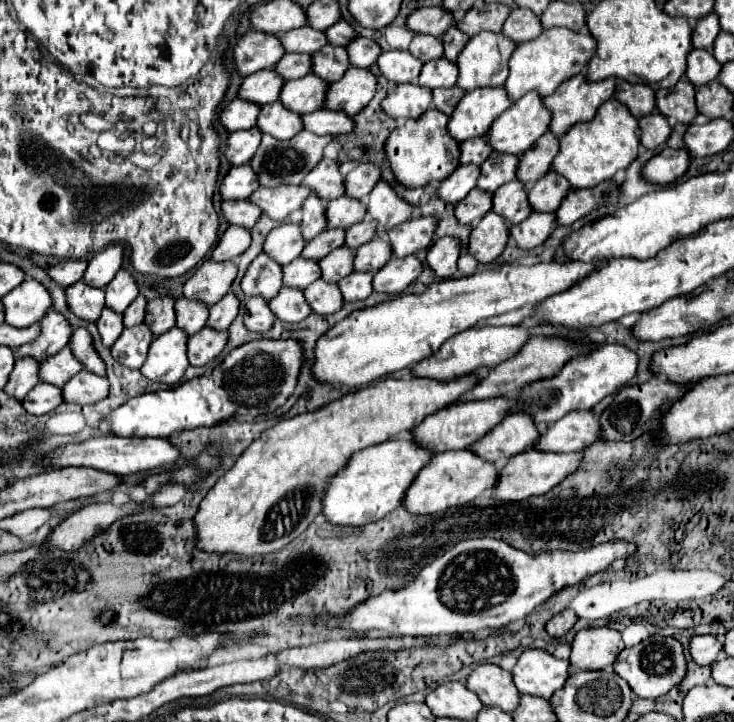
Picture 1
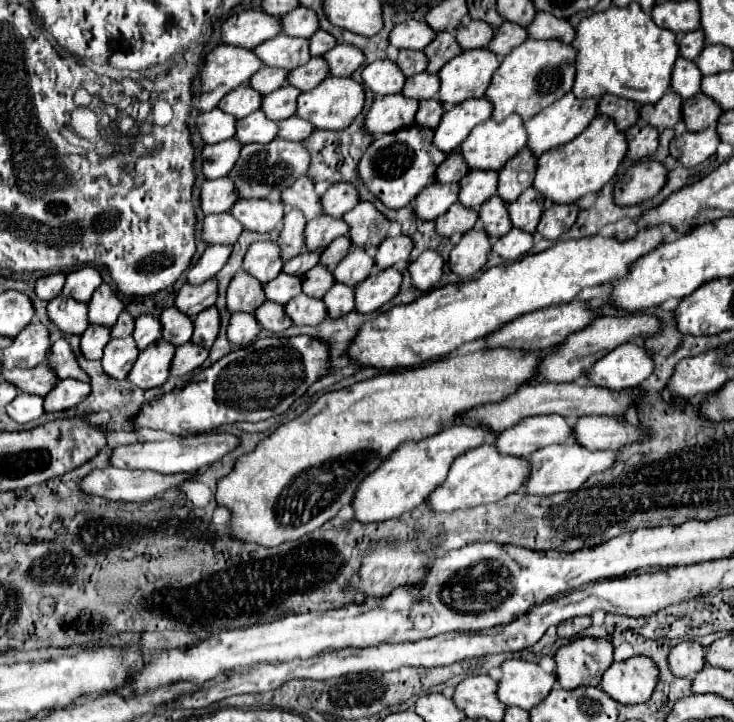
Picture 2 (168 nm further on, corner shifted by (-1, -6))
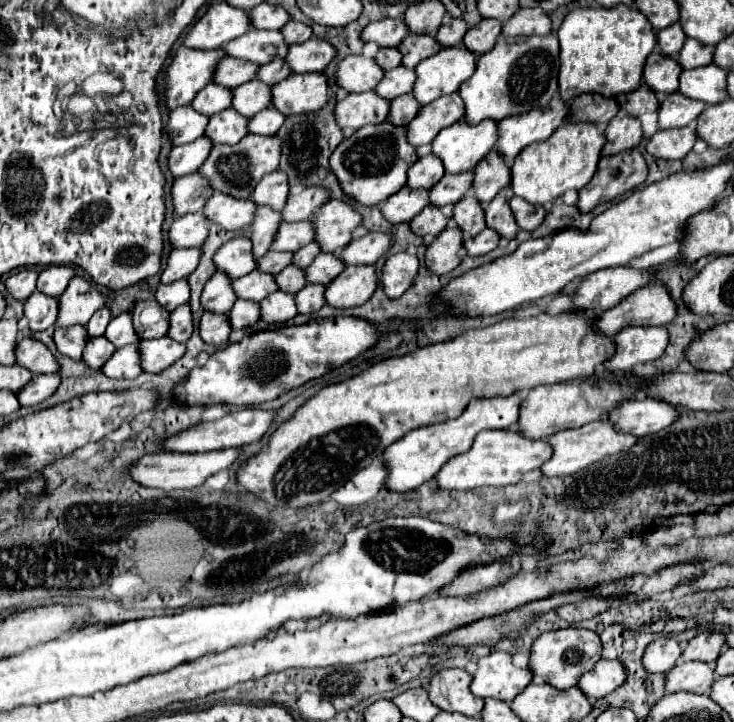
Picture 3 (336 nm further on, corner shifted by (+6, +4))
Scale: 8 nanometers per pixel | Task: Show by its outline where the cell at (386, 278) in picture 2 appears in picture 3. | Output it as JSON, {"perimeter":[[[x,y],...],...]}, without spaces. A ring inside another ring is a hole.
{"perimeter":[[[353,266],[345,268],[325,292],[327,304],[335,308],[353,308],[365,304],[377,288],[375,266]]]}

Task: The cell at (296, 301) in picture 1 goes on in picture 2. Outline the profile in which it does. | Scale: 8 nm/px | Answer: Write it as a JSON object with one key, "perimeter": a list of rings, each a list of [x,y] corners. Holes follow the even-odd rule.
{"perimeter":[[[264,302],[254,312],[254,318],[260,324],[260,328],[270,330],[270,332],[282,332],[288,326],[292,326],[292,322],[288,322],[288,316],[284,314],[284,308],[276,306],[276,302]]]}

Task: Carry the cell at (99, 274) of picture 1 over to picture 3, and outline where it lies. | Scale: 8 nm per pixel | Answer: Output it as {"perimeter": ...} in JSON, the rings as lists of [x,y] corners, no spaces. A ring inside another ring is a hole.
{"perimeter":[[[49,266],[39,274],[37,280],[37,290],[49,294],[49,296],[61,296],[65,288],[69,286],[69,280],[75,276],[73,268],[65,266]]]}

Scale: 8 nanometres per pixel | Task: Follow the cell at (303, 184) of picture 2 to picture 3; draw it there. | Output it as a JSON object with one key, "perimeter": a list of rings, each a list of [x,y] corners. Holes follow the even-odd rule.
{"perimeter":[[[271,172],[257,184],[251,198],[253,202],[271,206],[273,210],[285,208],[285,198],[289,198],[289,178],[285,178],[285,172]]]}

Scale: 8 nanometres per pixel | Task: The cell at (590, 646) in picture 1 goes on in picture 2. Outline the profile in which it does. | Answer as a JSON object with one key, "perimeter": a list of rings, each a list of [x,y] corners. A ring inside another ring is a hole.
{"perimeter":[[[576,638],[556,650],[556,682],[564,690],[574,690],[578,686],[598,686],[602,674],[612,664],[614,646],[604,638]]]}

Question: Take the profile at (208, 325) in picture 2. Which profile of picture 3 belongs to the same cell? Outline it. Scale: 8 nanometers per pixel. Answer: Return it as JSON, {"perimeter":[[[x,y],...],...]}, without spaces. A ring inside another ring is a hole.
{"perimeter":[[[185,304],[171,312],[171,328],[167,336],[177,342],[187,342],[191,334],[193,334],[193,314],[191,314],[191,306]]]}

